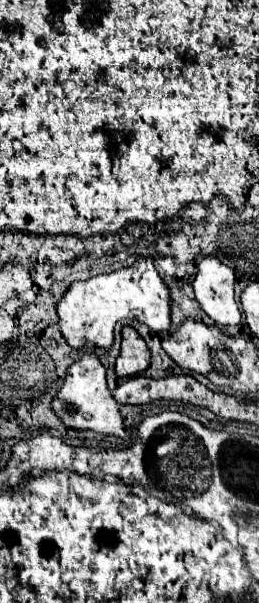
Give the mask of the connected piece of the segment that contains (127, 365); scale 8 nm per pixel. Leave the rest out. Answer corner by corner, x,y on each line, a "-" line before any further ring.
123,327
121,331
121,353
117,357
115,371
119,377
133,377
137,373
143,373
151,363
151,353
141,339
141,335
133,327

